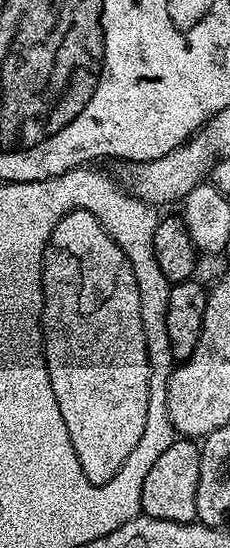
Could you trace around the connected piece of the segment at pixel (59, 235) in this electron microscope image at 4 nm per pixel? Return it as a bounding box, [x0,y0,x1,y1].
[44,211,150,483]

